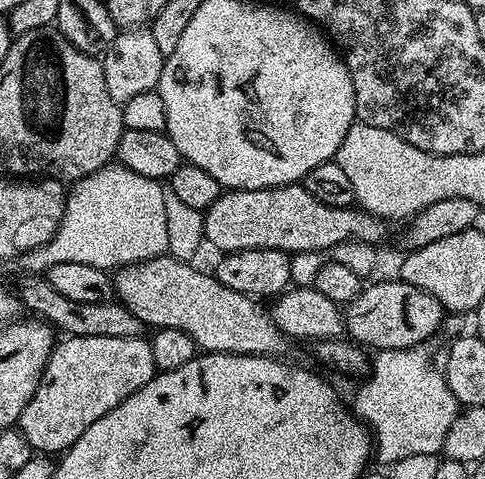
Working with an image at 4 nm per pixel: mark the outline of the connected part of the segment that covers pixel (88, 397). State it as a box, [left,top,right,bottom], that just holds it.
[17,335,157,455]

